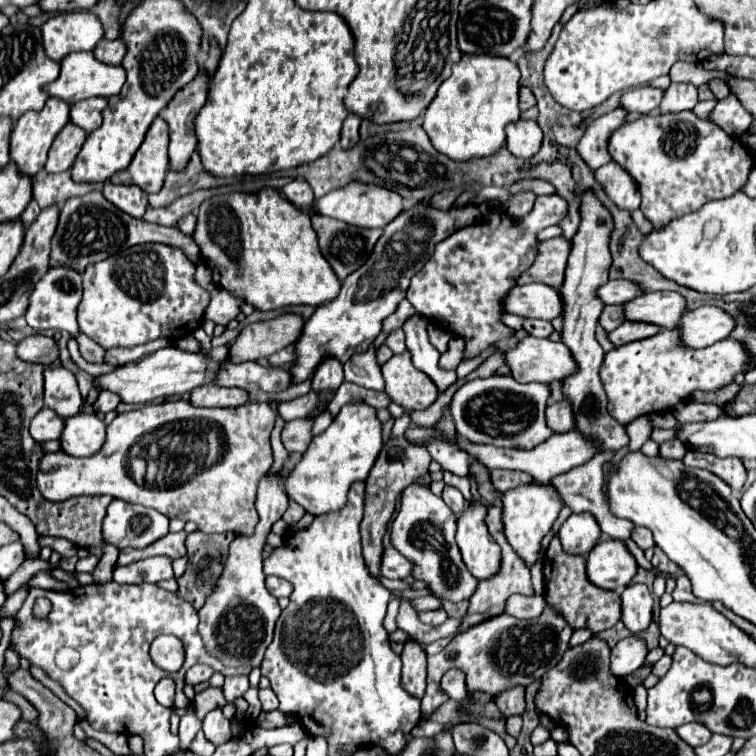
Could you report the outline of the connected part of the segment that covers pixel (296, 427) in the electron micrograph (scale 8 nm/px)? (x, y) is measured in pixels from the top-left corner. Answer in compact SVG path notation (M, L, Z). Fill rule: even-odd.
M291 420L285 422L281 440L287 452L305 452L311 442L311 420Z

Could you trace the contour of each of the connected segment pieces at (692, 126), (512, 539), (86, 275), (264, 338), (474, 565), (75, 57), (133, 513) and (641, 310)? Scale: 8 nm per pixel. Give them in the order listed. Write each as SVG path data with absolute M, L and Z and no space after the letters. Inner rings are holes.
M693 112L655 114L655 116L647 114L633 122L627 122L621 128L613 130L613 134L609 136L607 150L611 160L617 162L635 180L641 192L641 212L653 222L657 230L669 224L673 218L681 218L689 212L699 210L709 200L727 198L739 192L745 186L747 176L755 164L755 158L737 138L729 138L719 126L715 126L709 120L697 118Z
M537 484L509 490L503 494L501 502L503 502L503 512L501 512L503 534L509 546L515 550L515 554L525 562L527 568L531 568L535 562L541 560L541 540L557 520L559 510L563 508L563 502L551 486L537 486Z
M139 244L123 250L113 258L87 266L83 272L83 300L77 310L79 330L91 336L103 348L139 346L157 338L177 342L201 326L203 312L209 304L209 292L203 290L193 276L195 264L179 248L167 244Z
M283 314L267 322L255 322L241 330L229 348L229 362L241 364L249 360L269 358L281 348L295 344L303 330L303 318L297 314Z
M469 504L457 520L457 546L467 570L477 580L487 580L501 570L501 548L485 532L485 506Z
M77 52L77 54L69 54L69 58L61 60L59 78L55 82L51 82L49 86L45 86L45 90L49 92L49 96L57 96L69 104L75 104L79 100L93 98L93 96L103 96L103 98L115 96L121 92L123 84L125 84L123 66L103 64L93 56L93 52Z
M113 500L107 508L107 516L103 518L103 538L105 544L113 544L115 548L145 548L153 544L157 538L163 538L169 532L169 518L153 508L145 508L141 504Z
M649 292L623 304L625 320L647 322L673 330L677 318L685 312L685 300L677 292Z

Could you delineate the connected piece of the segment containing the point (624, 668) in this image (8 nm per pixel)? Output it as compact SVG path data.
M629 636L625 640L619 640L615 648L611 650L611 664L609 670L615 678L623 680L625 676L633 674L637 668L641 668L643 660L647 656L647 646L639 636Z

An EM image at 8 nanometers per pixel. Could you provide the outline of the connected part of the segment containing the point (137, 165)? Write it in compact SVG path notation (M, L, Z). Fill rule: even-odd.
M155 118L153 126L149 128L149 134L145 136L145 146L137 150L133 156L133 162L127 166L127 170L121 170L121 174L115 174L111 182L115 184L135 184L143 192L159 192L165 180L165 174L169 170L169 128L163 118Z

